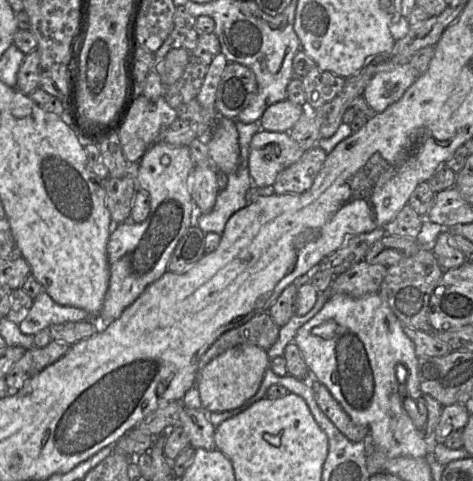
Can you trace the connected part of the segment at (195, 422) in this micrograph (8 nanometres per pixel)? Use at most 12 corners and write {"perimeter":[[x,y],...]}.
{"perimeter":[[183,408],[177,424],[190,447],[216,450],[203,409]]}

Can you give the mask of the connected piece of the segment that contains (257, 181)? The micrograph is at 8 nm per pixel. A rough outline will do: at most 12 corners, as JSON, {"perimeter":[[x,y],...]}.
{"perimeter":[[259,131],[248,169],[258,188],[304,153],[288,133]]}

